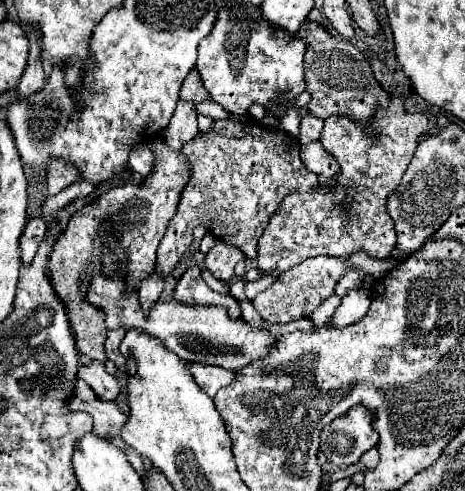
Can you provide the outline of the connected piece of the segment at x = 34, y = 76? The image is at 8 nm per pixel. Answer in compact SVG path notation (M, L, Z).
M23 27L27 31L27 37L29 37L29 43L31 43L31 53L29 53L29 61L27 61L27 69L21 77L21 83L17 87L19 91L19 99L27 99L29 95L37 93L43 83L45 83L45 73L43 73L43 67L41 67L41 59L39 59L39 43L37 43L37 33L35 29L37 27Z

